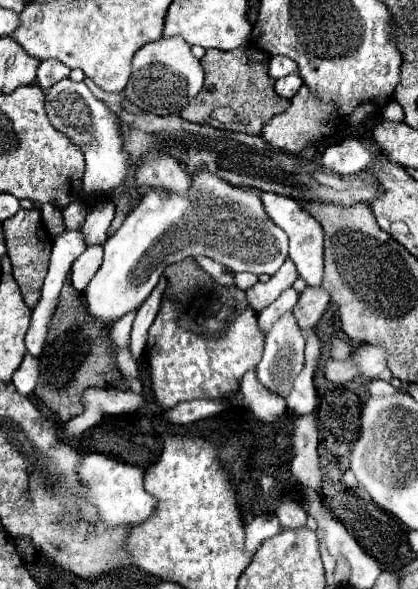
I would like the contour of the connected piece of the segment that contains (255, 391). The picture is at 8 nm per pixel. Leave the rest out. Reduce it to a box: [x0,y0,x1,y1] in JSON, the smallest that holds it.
[241,370,287,422]

